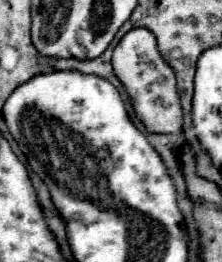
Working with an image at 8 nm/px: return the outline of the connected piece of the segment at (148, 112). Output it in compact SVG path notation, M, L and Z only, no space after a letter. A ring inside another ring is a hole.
M132 29L122 37L114 49L112 67L132 99L136 117L144 123L148 133L182 135L182 107L176 91L176 77L158 53L156 37L148 29Z

